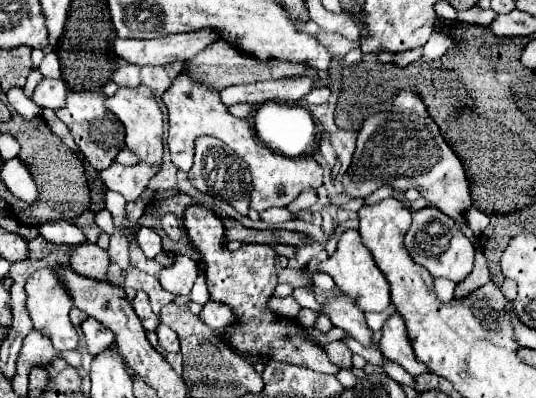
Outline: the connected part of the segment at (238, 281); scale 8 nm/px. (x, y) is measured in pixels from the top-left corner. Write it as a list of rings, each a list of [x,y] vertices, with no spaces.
[[[188,206],[184,212],[184,228],[190,242],[202,254],[206,262],[206,282],[210,290],[210,300],[222,302],[232,308],[236,324],[226,328],[228,344],[242,356],[258,356],[264,362],[290,362],[296,366],[306,366],[310,370],[320,370],[324,374],[338,374],[340,368],[330,362],[324,348],[308,338],[300,322],[288,320],[288,326],[278,326],[278,316],[268,308],[276,282],[274,260],[276,254],[264,244],[242,244],[238,251],[230,251],[224,246],[224,226],[222,220],[204,206]]]

